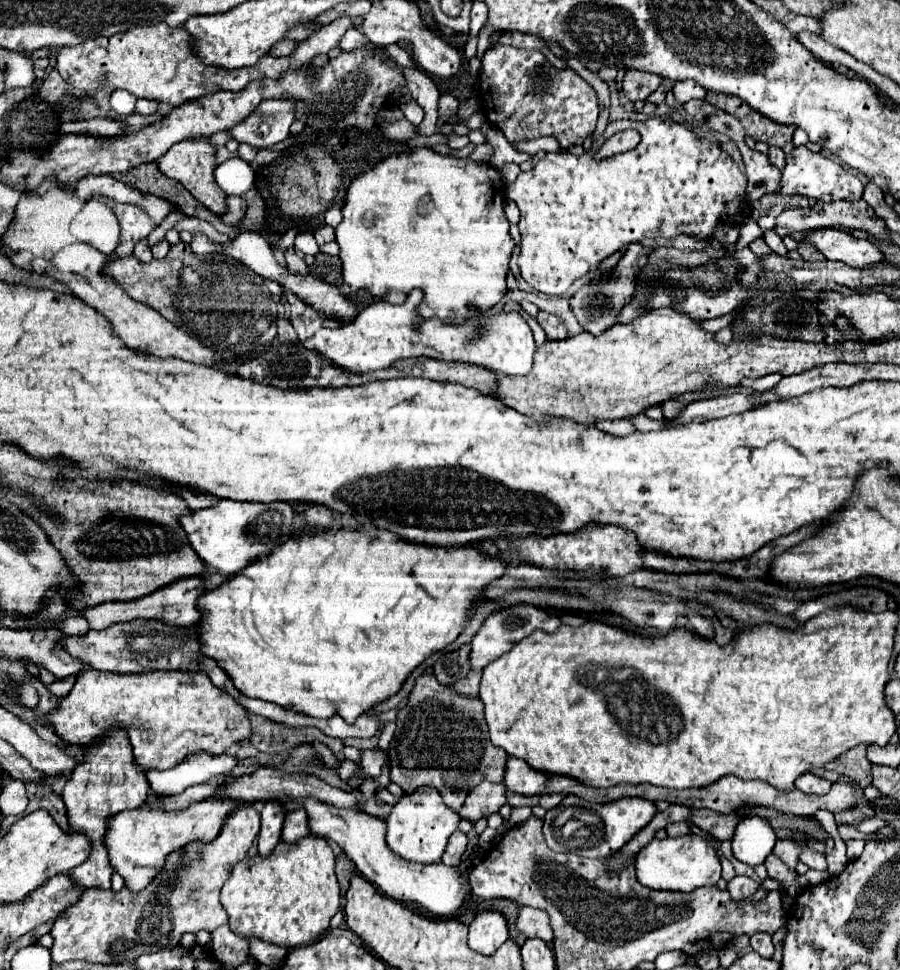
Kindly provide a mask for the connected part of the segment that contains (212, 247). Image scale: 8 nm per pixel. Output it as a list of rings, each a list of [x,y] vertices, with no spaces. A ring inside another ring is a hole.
[[[195,234],[193,236],[193,242],[191,242],[191,250],[195,254],[211,254],[211,252],[217,252],[221,246],[213,244],[207,236],[201,236],[201,234]]]

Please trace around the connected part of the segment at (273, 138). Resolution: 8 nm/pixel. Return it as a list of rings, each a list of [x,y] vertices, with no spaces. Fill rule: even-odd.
[[[263,100],[245,120],[235,124],[229,134],[237,142],[251,144],[255,148],[267,148],[287,138],[293,122],[297,100]]]

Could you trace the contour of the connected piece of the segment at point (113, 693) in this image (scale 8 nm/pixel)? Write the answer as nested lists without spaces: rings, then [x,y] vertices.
[[[157,670],[141,674],[79,672],[73,690],[61,698],[49,722],[67,744],[81,746],[101,738],[113,726],[125,726],[135,760],[143,768],[171,768],[181,756],[197,750],[223,754],[233,744],[249,742],[253,736],[249,712],[217,688],[203,670]]]

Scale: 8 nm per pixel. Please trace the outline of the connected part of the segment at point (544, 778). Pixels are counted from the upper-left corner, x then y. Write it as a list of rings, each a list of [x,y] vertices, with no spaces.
[[[509,756],[509,764],[505,768],[505,786],[511,792],[525,794],[525,796],[541,794],[547,788],[549,780],[551,780],[551,774],[539,772],[539,770],[535,772],[535,768],[531,768],[525,760]]]

